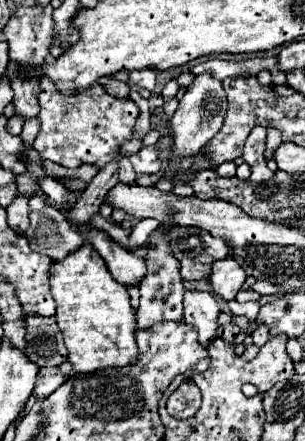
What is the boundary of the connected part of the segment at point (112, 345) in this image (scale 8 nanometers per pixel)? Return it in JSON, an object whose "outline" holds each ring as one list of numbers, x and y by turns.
{"outline":[[84,242,82,248,68,254,66,260,52,262,50,288,52,288,52,296,58,304,56,320,64,334,64,342,68,348,68,360,72,362,76,372,94,372,98,368,108,368,108,366,126,366,132,358,136,358,136,354,138,354,138,346,136,346,136,338,134,338,136,316,130,306,128,290,122,288,122,284,118,284,114,278,110,278,110,272,106,268,102,256,88,242]]}

